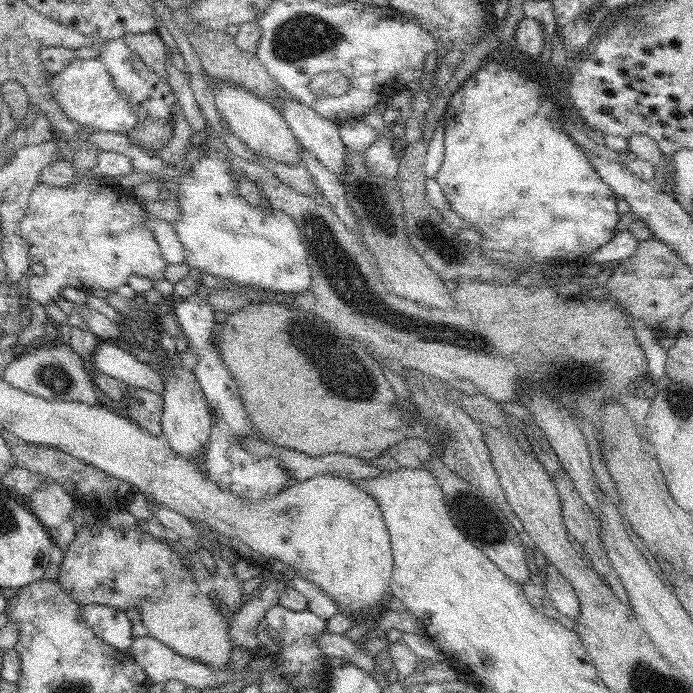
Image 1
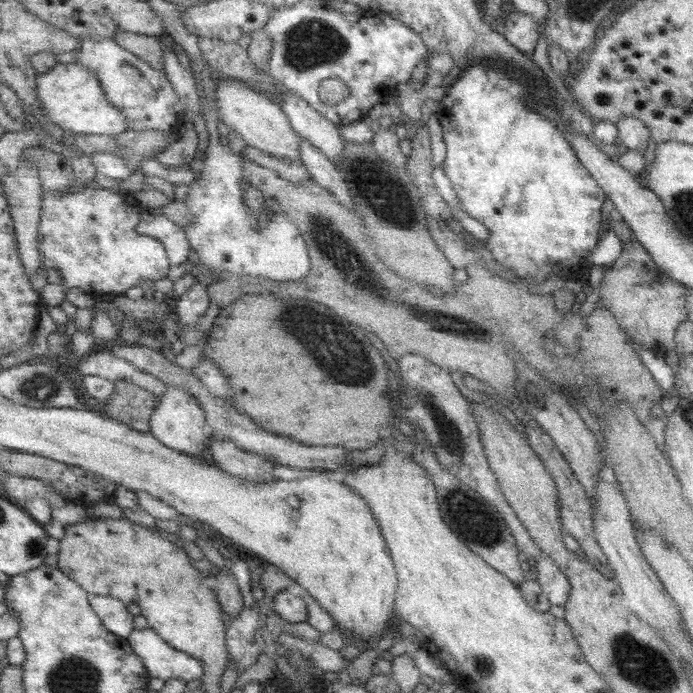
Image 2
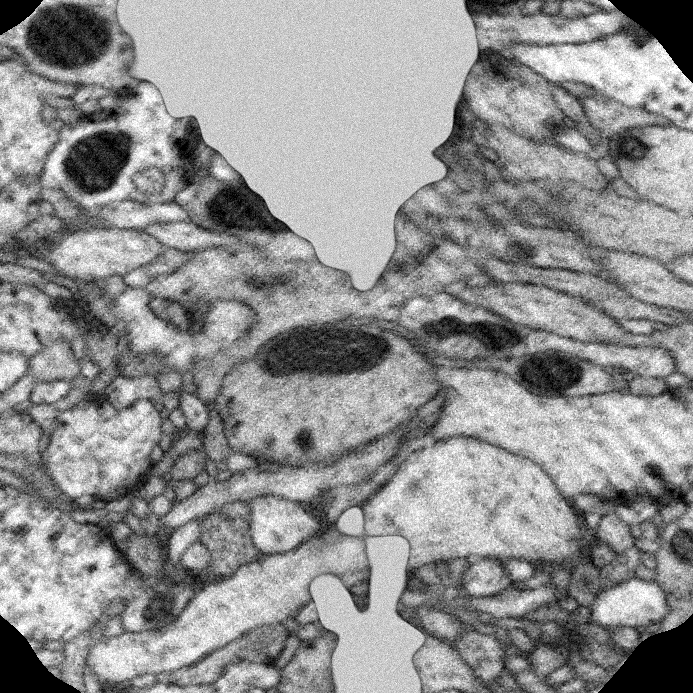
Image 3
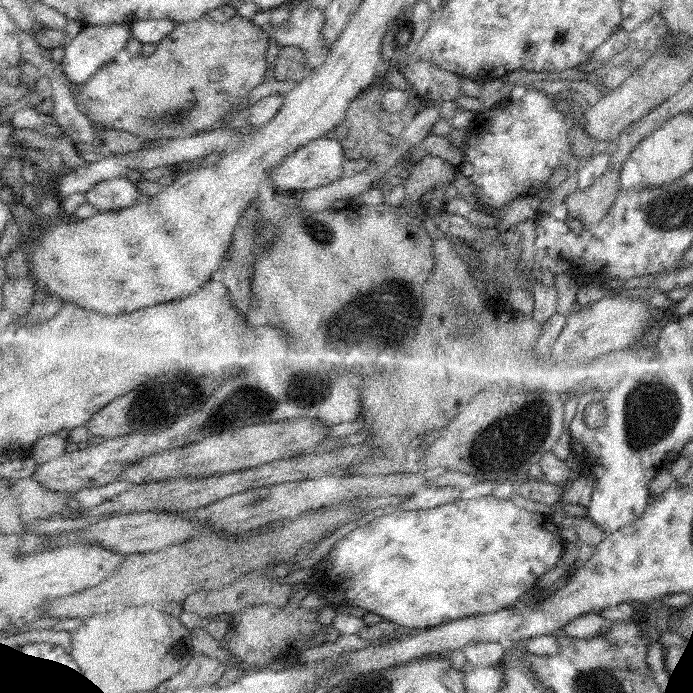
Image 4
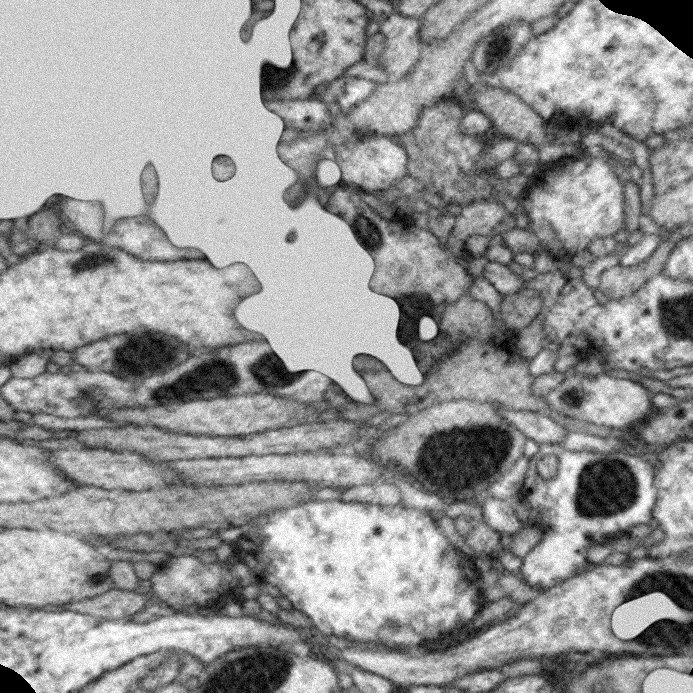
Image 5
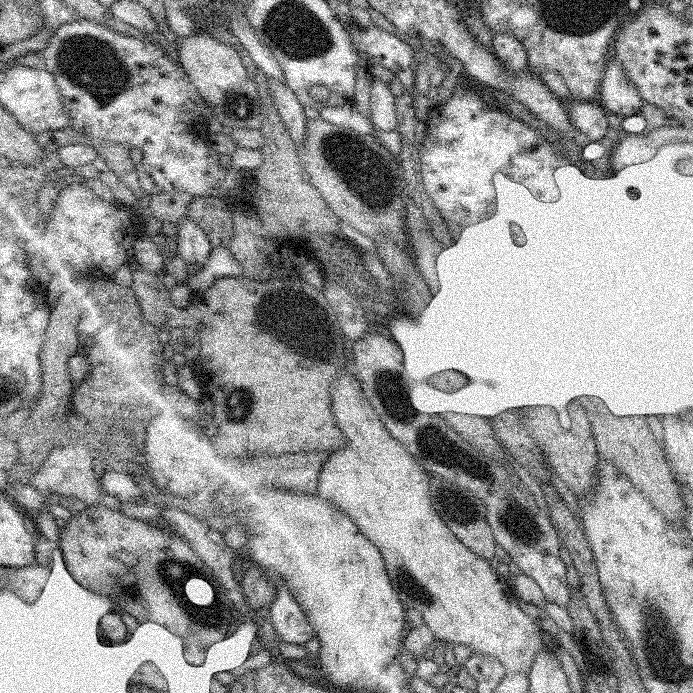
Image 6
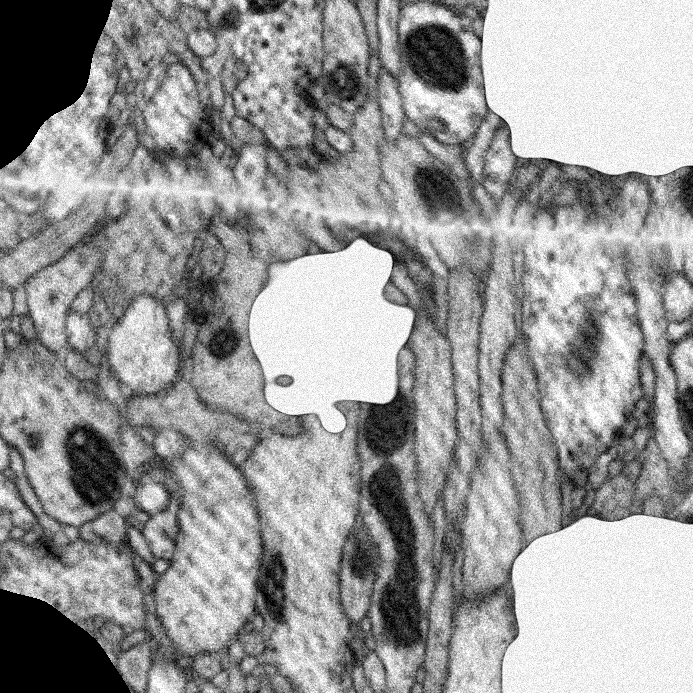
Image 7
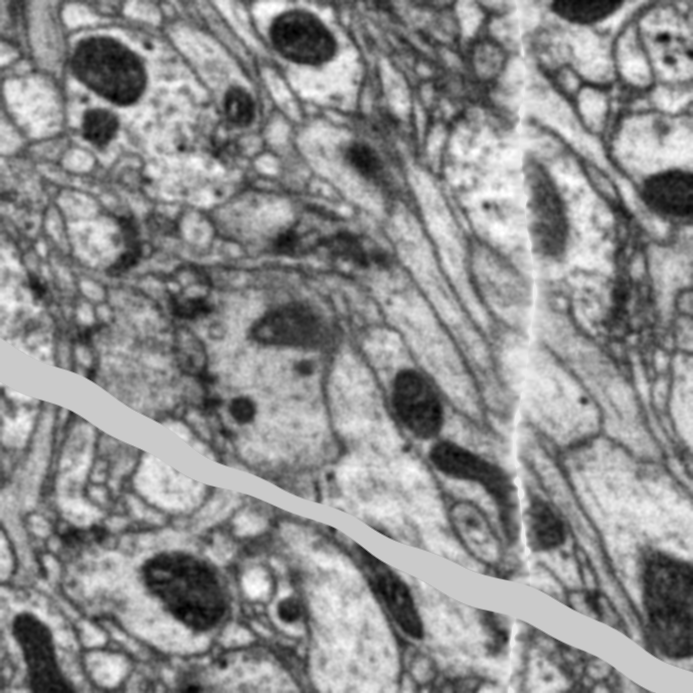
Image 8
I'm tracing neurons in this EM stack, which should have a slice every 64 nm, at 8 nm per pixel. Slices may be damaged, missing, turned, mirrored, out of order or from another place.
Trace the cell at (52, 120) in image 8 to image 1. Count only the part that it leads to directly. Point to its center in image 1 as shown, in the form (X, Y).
(87, 89)

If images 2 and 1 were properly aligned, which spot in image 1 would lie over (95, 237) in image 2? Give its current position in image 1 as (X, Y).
(82, 232)

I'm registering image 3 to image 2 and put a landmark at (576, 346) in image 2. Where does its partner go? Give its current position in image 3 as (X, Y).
(505, 180)

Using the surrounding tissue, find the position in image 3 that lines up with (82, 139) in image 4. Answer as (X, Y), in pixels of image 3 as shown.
(479, 642)

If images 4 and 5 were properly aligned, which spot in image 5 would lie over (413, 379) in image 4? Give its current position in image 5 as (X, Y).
(384, 374)

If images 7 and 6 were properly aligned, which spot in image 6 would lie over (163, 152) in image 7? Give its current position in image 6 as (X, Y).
(97, 267)

